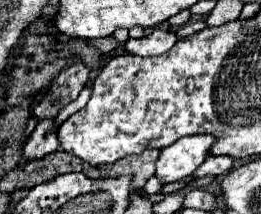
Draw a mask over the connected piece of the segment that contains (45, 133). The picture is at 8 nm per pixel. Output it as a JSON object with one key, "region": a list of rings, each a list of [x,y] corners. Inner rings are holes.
{"region":[[[43,120],[37,124],[33,134],[27,138],[23,146],[23,158],[25,160],[41,160],[45,154],[51,154],[59,148],[57,134],[53,130],[53,120]]]}

